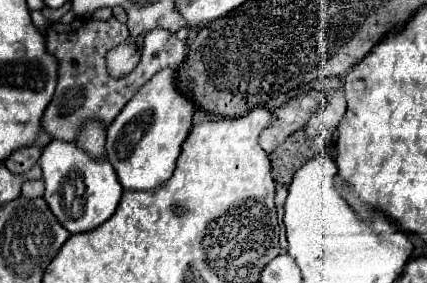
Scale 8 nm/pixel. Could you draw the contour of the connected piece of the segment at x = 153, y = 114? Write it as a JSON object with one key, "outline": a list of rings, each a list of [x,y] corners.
{"outline":[[[183,63],[167,67],[159,71],[151,81],[147,81],[107,129],[105,149],[109,163],[113,165],[125,189],[155,189],[173,173],[181,145],[191,131],[193,115],[197,111],[195,103],[177,89],[177,73],[181,65]]]}

